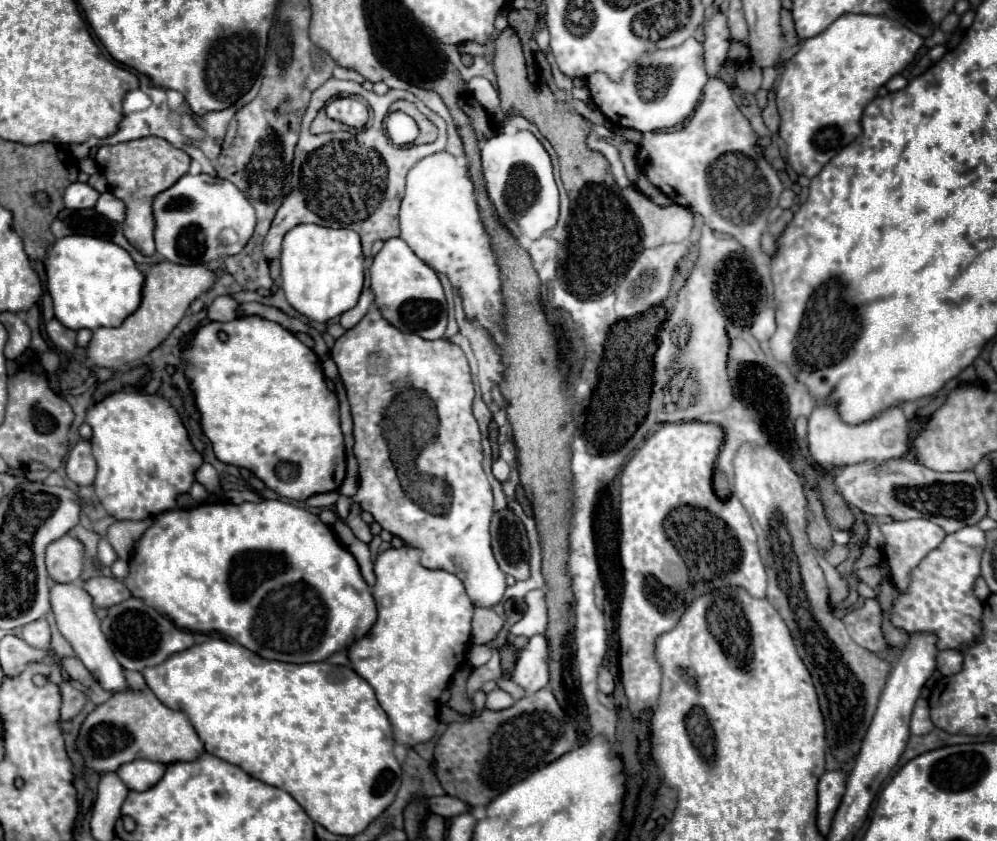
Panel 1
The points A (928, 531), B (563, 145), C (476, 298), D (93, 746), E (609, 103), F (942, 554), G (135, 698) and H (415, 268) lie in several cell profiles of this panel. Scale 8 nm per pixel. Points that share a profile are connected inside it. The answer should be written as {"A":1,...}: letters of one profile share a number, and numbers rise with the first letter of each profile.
{"A":1,"B":2,"C":3,"D":4,"E":5,"F":6,"G":4,"H":7}

